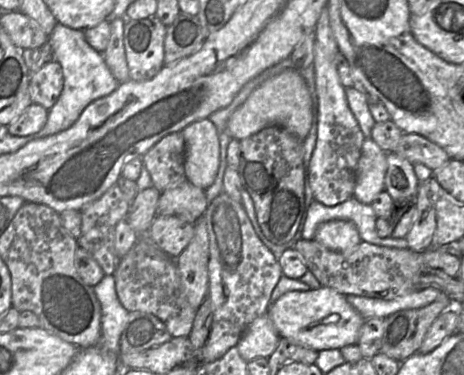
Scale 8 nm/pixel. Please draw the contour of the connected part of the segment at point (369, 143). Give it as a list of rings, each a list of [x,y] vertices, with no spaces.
[[[365,138],[357,164],[356,182],[353,197],[363,204],[370,205],[376,196],[385,190],[387,152],[373,139]]]

